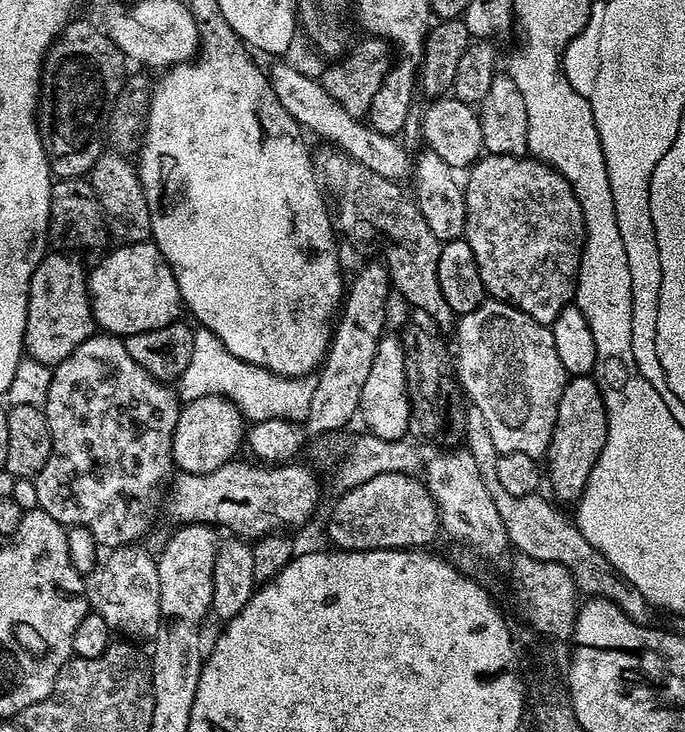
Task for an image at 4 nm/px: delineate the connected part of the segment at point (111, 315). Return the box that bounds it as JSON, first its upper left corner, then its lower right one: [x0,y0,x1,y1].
[89,242,182,338]

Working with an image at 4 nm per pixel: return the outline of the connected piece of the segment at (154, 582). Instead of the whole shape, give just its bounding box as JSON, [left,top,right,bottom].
[98,545,163,638]

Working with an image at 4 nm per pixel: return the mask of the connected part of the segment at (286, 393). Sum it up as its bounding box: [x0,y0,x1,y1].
[178,330,313,422]

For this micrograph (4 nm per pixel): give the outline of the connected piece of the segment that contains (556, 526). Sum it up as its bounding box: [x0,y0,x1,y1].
[492,486,654,626]

